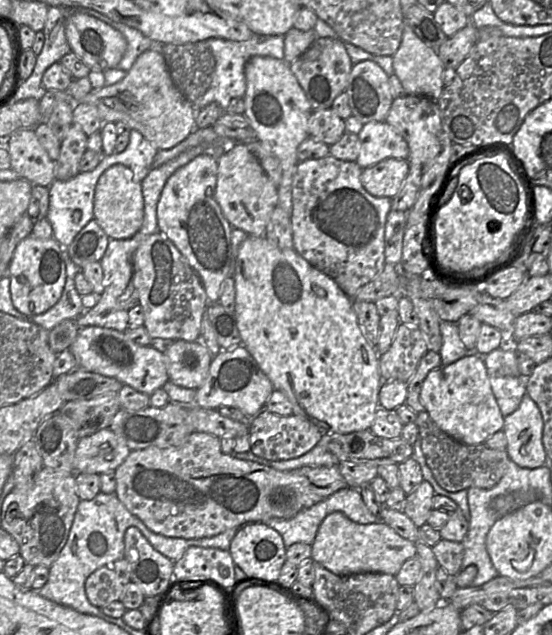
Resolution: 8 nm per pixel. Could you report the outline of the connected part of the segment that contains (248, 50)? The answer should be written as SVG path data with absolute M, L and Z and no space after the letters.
M254 35L251 39L246 41L209 39L189 44L204 44L204 46L208 48L214 56L216 62L211 86L203 97L191 103L191 105L194 106L195 113L212 102L218 103L220 107L225 111L233 98L243 98L246 91L246 80L244 73L245 64L250 58L254 56L265 56L275 59L284 58L284 35Z

